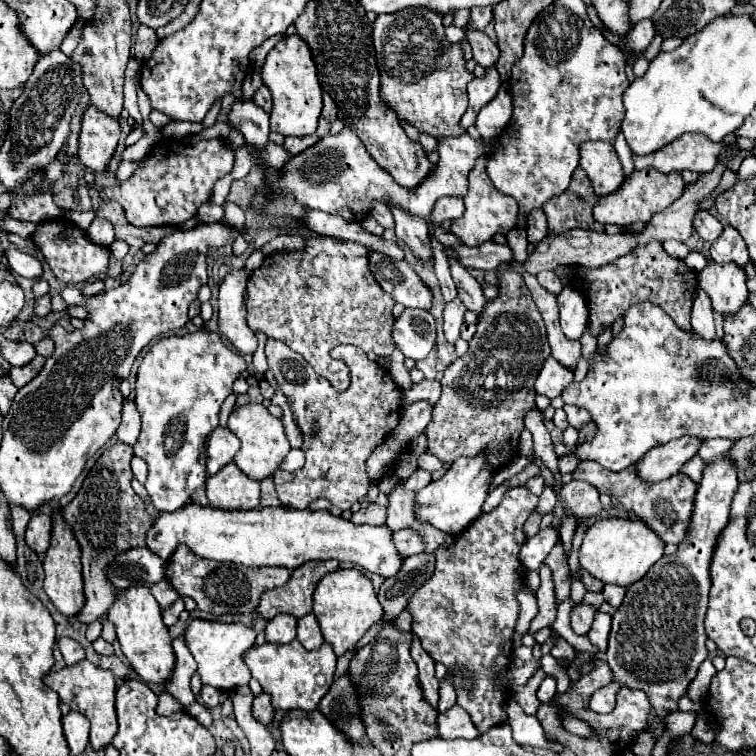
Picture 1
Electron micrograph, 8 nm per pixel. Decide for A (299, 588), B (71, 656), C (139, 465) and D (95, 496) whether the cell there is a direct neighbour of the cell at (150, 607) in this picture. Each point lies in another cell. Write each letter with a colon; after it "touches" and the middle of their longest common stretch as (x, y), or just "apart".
A: apart
B: apart
C: apart
D: touches (111, 603)

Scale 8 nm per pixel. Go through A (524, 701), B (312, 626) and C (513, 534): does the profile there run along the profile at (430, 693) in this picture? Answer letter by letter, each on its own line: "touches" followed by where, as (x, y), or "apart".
A: apart
B: apart
C: touches (424, 648)

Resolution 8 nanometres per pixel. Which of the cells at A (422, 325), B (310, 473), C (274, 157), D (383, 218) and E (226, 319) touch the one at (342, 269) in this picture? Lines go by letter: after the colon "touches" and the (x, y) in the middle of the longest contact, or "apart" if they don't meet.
A: touches (390, 334)
B: touches (314, 369)
C: apart
D: apart
E: touches (245, 305)

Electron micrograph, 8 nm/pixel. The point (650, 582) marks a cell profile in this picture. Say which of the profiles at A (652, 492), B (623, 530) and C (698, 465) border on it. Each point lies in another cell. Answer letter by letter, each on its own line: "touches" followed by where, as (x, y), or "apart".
A: touches (691, 516)
B: touches (646, 572)
C: touches (705, 467)

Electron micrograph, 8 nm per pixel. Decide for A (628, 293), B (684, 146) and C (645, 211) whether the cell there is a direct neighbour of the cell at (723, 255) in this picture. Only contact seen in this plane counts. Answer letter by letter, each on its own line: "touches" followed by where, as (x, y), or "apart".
A: apart
B: apart
C: apart

